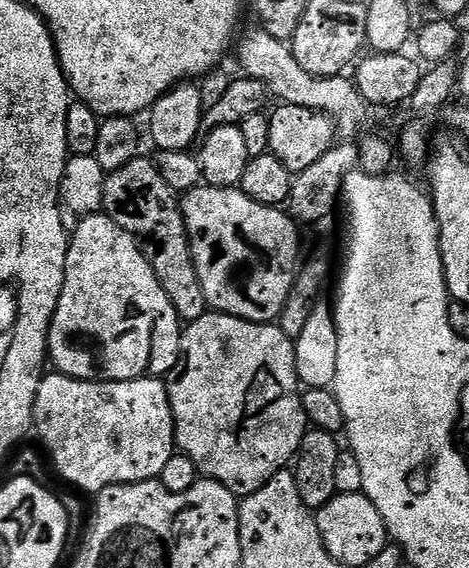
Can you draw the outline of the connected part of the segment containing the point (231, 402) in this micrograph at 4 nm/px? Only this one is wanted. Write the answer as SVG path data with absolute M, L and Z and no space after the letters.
M216 310L206 311L205 315L197 320L188 321L181 333L181 357L177 359L176 366L169 371L165 389L173 411L173 435L176 447L184 455L189 456L191 462L195 462L198 473L202 477L219 482L238 498L255 494L255 490L259 490L264 484L271 482L271 478L275 474L286 471L294 463L299 450L299 442L303 442L303 434L308 432L311 427L301 401L303 385L297 378L295 340L287 334L283 334L283 330L276 323L256 324L250 320L240 320L237 316L228 316L226 312Z

